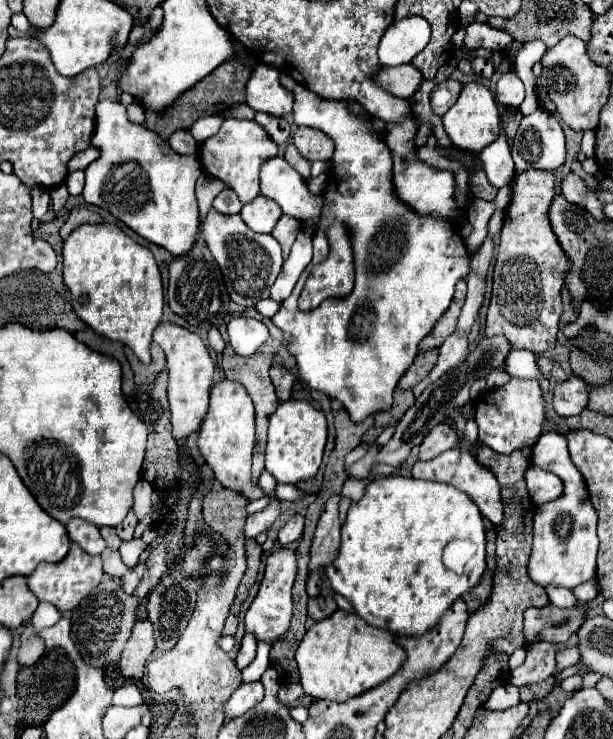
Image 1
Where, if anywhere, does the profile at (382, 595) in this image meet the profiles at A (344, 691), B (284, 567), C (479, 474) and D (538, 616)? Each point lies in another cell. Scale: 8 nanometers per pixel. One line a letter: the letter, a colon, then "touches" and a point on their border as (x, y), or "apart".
A: touches (374, 626)
B: apart
C: touches (455, 487)
D: apart

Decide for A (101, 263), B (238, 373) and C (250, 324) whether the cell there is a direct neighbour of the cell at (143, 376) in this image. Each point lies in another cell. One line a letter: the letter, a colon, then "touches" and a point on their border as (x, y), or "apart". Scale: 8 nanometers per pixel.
A: touches (150, 356)
B: apart
C: apart

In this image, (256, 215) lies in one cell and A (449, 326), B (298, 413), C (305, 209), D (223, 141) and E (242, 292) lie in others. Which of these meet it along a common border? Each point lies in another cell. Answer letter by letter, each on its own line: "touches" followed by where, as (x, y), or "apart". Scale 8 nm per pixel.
A: apart
B: apart
C: touches (273, 201)
D: touches (252, 199)
E: touches (252, 229)

